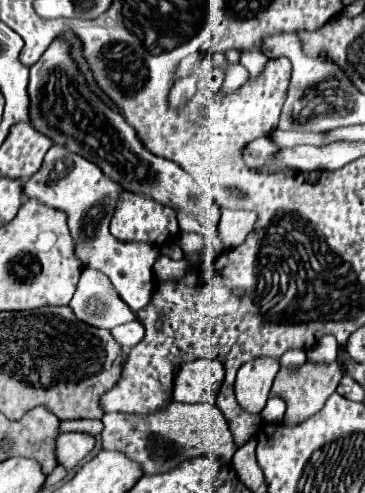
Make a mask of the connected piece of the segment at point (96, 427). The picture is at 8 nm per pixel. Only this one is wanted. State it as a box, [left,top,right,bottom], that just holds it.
[60,419,102,435]

